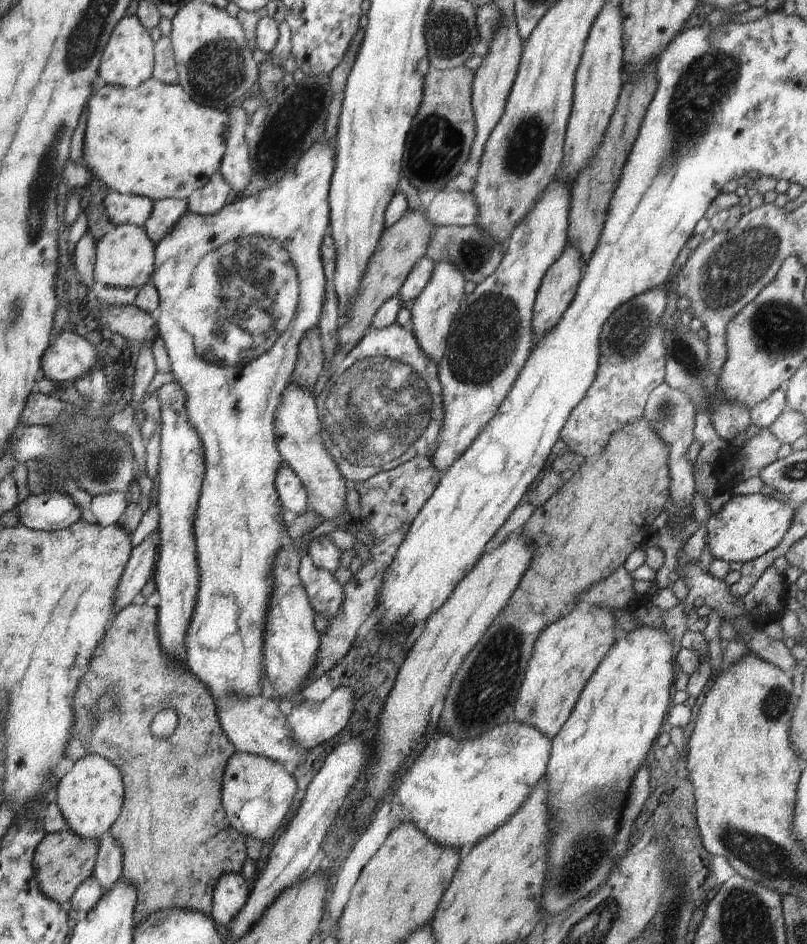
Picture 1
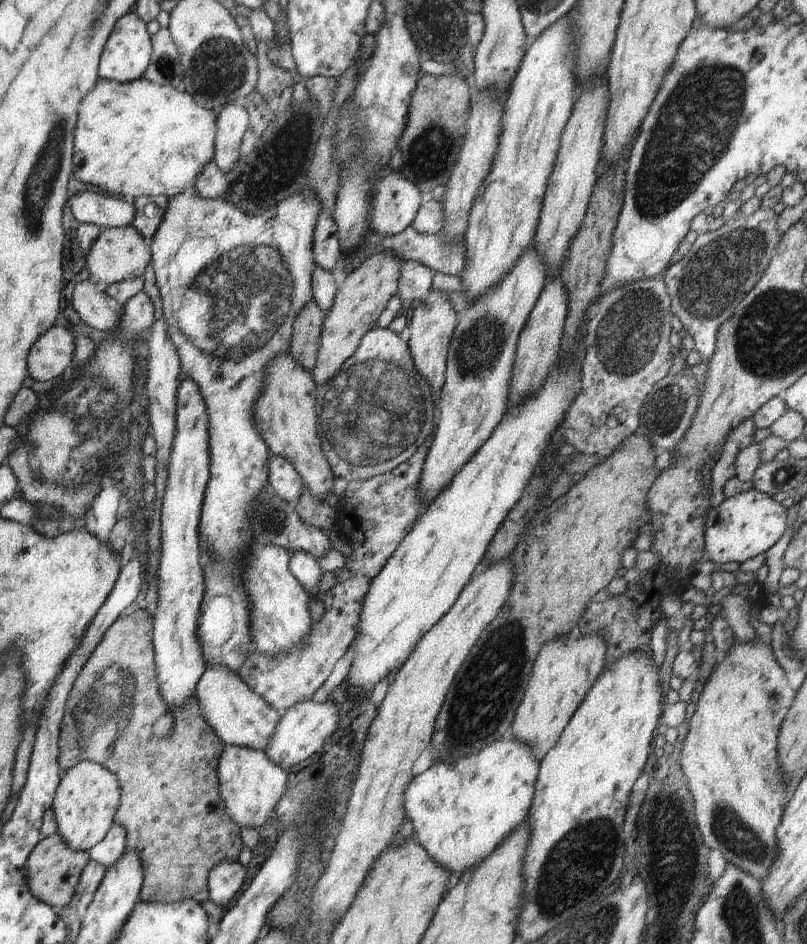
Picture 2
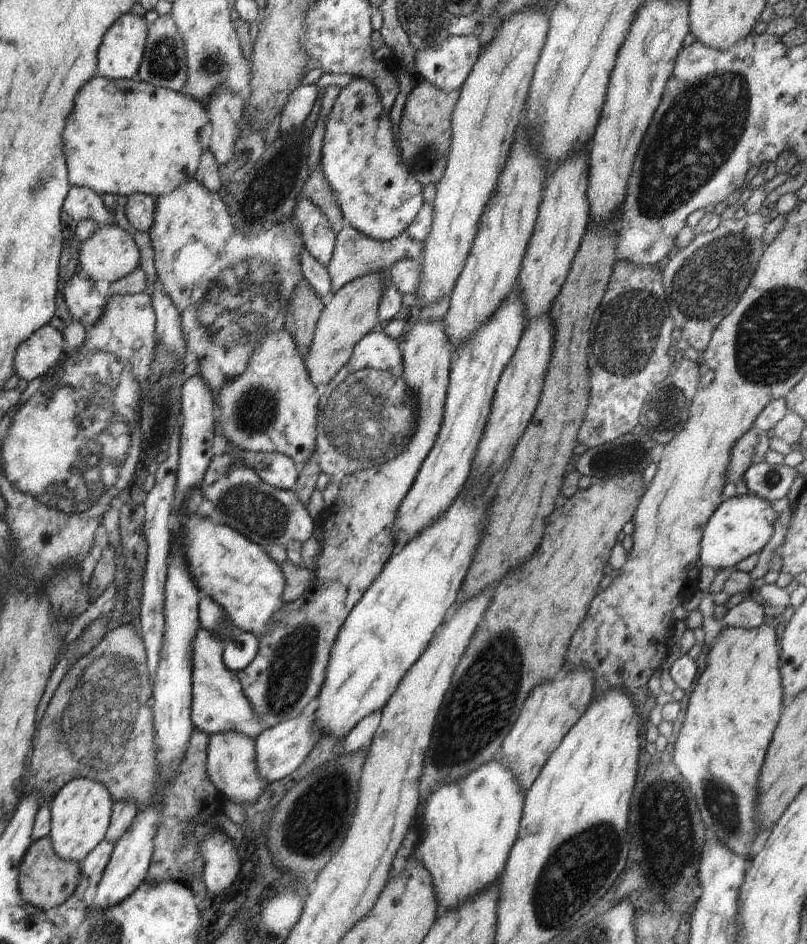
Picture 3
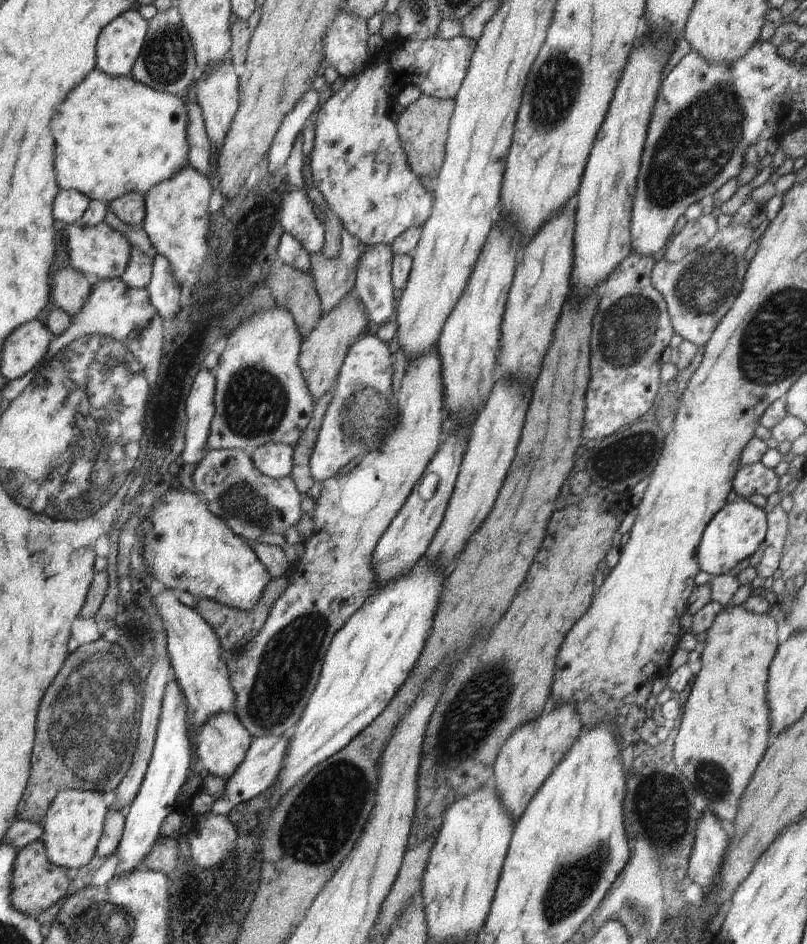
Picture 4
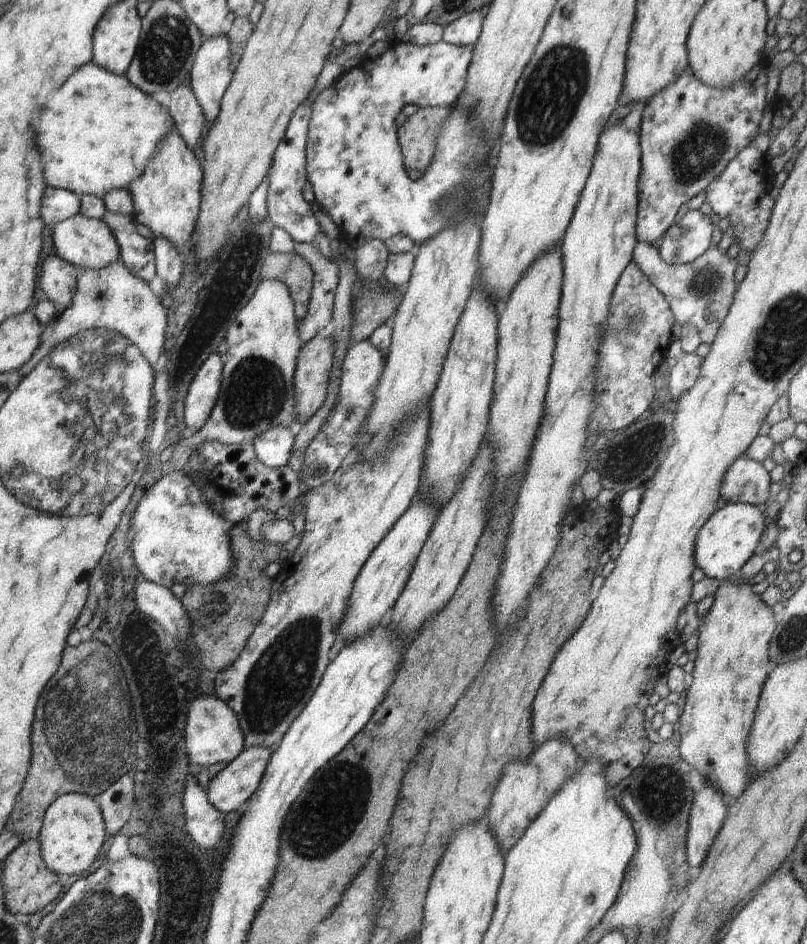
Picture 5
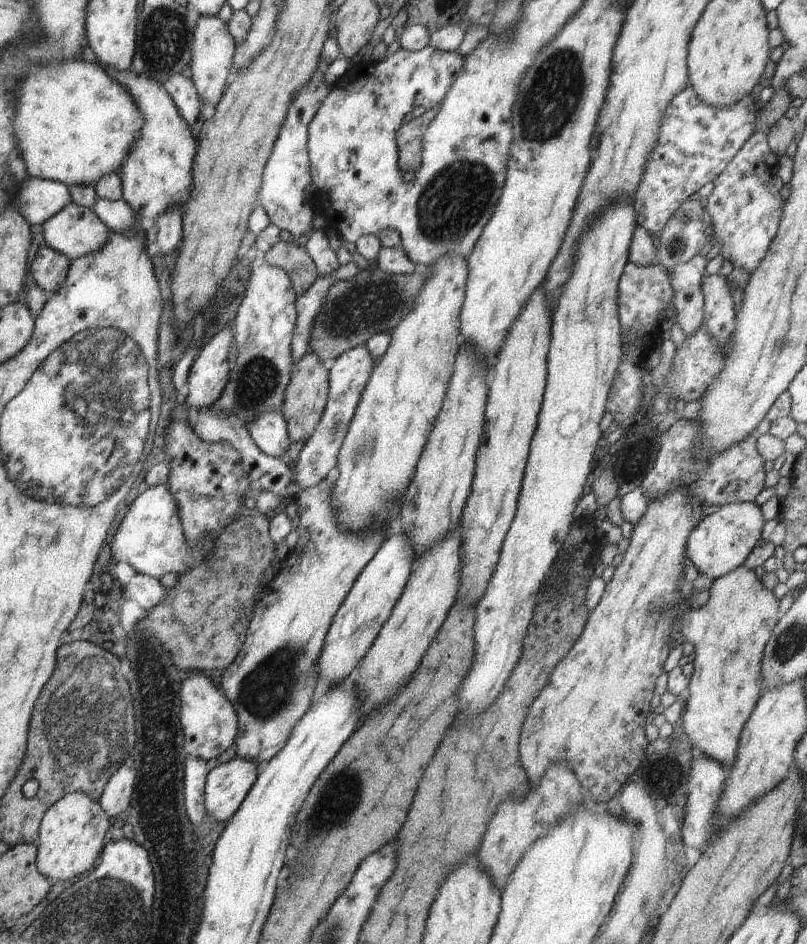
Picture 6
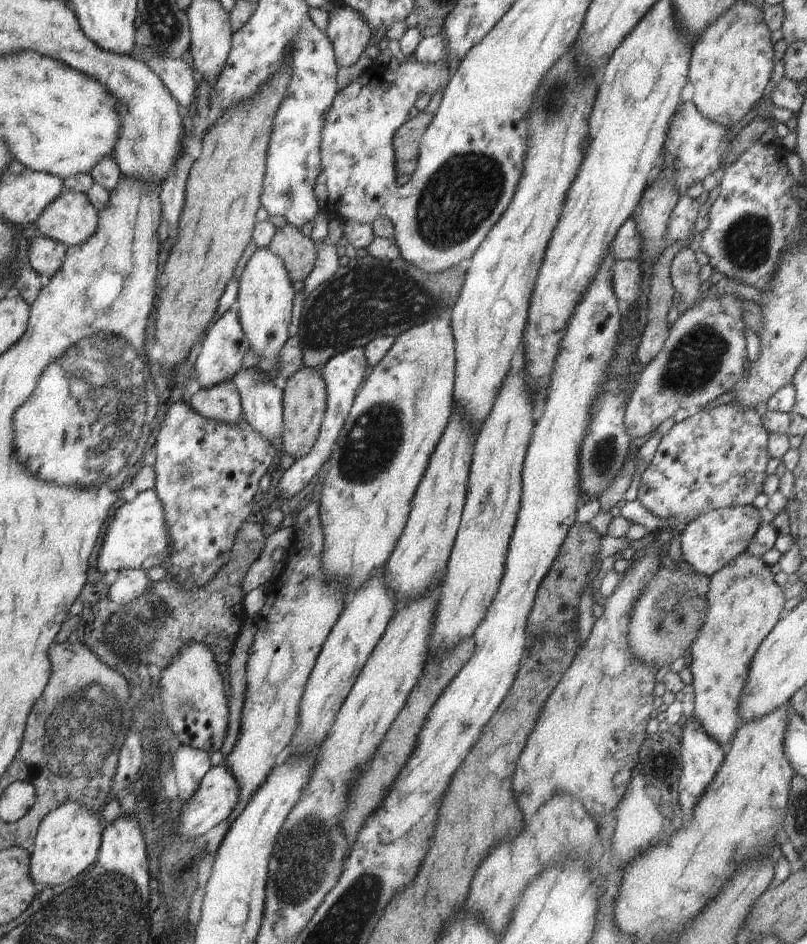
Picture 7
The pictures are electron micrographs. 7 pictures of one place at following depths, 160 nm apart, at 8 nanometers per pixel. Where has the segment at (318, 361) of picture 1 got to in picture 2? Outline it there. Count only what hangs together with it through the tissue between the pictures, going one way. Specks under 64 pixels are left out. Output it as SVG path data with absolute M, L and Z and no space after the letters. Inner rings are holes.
M314 300L306 303L293 322L290 354L300 366L312 372L320 348L323 320L327 315Z

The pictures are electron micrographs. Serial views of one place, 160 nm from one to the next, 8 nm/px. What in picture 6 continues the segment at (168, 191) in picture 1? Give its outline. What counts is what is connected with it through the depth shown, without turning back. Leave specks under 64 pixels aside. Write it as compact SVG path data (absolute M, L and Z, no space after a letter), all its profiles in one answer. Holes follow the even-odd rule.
M64 59L63 61L48 61L47 63L34 63L26 69L23 78L20 77L14 90L9 90L12 95L16 95L13 100L15 110L14 134L17 140L17 147L22 152L25 160L27 173L31 177L48 179L51 181L64 183L67 187L71 186L96 186L101 176L118 172L125 158L132 150L133 144L137 141L139 128L141 125L141 114L132 100L131 94L119 83L116 82L100 64L92 63L89 59Z

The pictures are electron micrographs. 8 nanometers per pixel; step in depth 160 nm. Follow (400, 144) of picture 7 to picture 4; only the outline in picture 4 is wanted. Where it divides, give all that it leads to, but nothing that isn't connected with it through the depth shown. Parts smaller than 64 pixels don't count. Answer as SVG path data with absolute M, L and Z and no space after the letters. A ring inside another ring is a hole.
M420 95L416 101L405 108L395 123L409 167L418 178L428 176L435 182L439 176L445 159L449 122L454 107L455 99L439 99Z

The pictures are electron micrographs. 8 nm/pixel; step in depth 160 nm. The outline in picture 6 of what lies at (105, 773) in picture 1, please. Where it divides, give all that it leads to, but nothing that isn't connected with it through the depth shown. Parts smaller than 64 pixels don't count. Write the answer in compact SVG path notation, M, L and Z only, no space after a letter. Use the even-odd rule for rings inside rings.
M80 791L68 793L55 802L42 817L36 846L38 872L52 882L72 880L74 876L88 872L102 852L104 838L111 823L112 818L98 802Z

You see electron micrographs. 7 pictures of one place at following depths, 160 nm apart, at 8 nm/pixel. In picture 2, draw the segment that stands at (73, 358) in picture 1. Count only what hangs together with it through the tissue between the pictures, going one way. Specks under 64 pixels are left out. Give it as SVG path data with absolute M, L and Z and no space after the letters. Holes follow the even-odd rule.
M53 325L38 338L27 358L28 375L36 381L48 381L73 365L75 340L62 326Z

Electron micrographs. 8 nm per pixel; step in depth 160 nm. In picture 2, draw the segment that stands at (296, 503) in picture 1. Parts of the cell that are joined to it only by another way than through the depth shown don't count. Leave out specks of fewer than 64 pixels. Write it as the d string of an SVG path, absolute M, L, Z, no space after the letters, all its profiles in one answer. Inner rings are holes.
M270 454L267 467L269 489L287 503L294 504L303 491L301 474L296 472L291 462L276 454Z

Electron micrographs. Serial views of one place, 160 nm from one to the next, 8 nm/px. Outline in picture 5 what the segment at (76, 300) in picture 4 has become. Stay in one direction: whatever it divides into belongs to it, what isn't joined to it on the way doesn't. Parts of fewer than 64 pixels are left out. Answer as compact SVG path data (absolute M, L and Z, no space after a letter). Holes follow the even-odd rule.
M58 255L51 256L42 264L42 276L40 288L45 292L45 297L51 300L58 308L59 312L63 311L72 300L72 295L75 290L76 275L78 268Z

